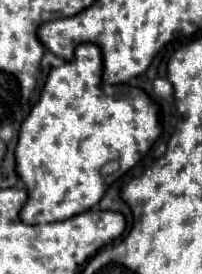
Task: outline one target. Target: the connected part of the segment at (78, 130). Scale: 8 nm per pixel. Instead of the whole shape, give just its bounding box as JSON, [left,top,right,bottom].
[16,44,160,224]

